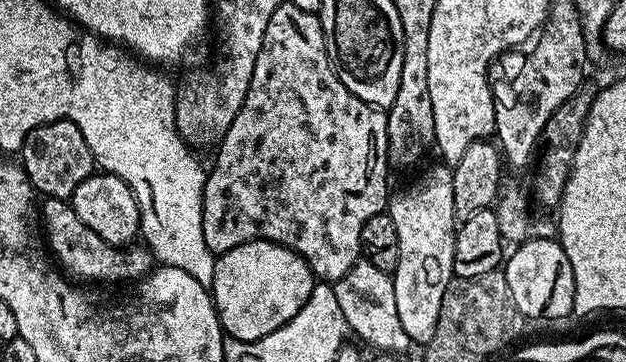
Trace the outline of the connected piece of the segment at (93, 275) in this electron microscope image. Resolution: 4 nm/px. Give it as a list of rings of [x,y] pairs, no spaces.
[[[46,198],[43,203],[43,206],[42,203],[40,206],[40,222],[44,227],[44,238],[48,243],[49,253],[71,279],[82,284],[87,284],[86,282],[126,282],[129,278],[141,280],[150,273],[155,265],[154,255],[146,249],[145,245],[131,244],[122,249],[100,240],[100,236],[96,236],[96,232],[92,232],[92,228],[88,228],[88,224],[84,224],[80,220],[80,216],[76,216],[74,207],[67,199]]]

